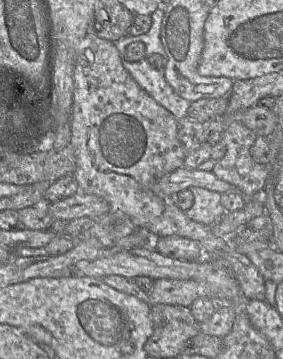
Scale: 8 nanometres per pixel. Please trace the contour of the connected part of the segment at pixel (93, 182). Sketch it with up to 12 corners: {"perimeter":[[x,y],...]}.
{"perimeter":[[114,43],[80,44],[70,145],[79,191],[156,238],[228,254],[245,300],[265,279],[151,186],[183,167],[178,120]]}

